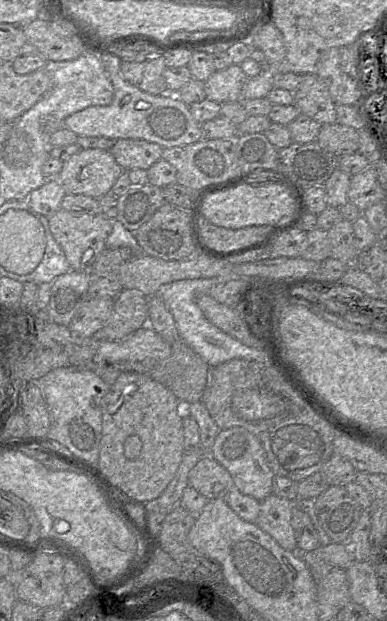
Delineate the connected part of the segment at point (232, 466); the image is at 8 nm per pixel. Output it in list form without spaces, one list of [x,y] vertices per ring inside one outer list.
[[[242,427],[219,430],[208,453],[231,475],[234,487],[242,494],[258,501],[264,500],[273,492],[274,473],[266,461],[266,453],[261,441]]]

